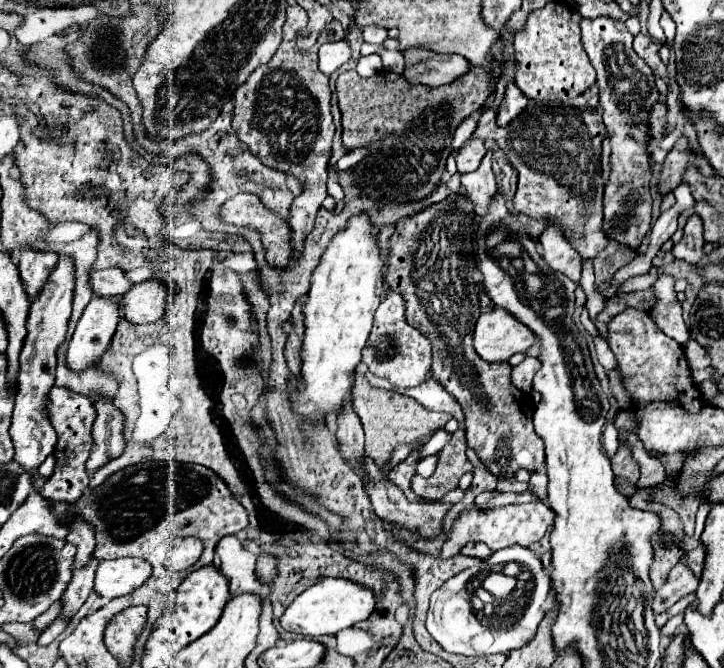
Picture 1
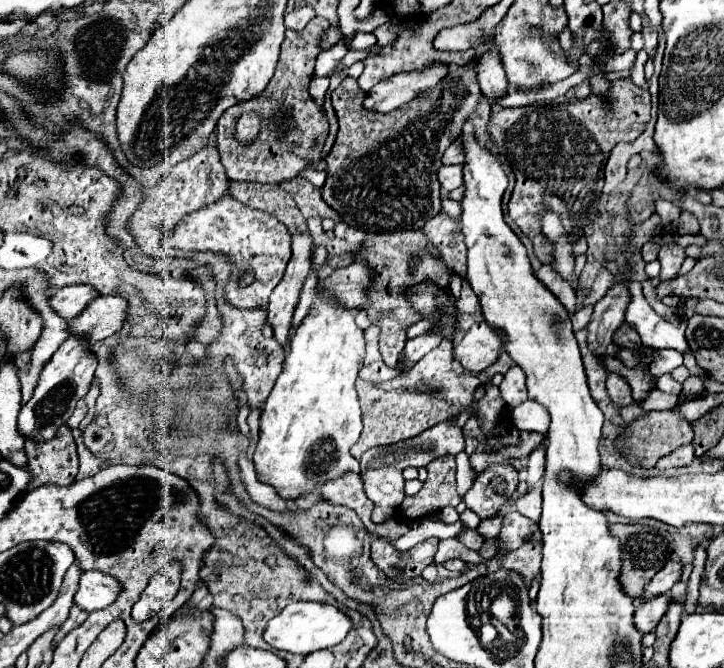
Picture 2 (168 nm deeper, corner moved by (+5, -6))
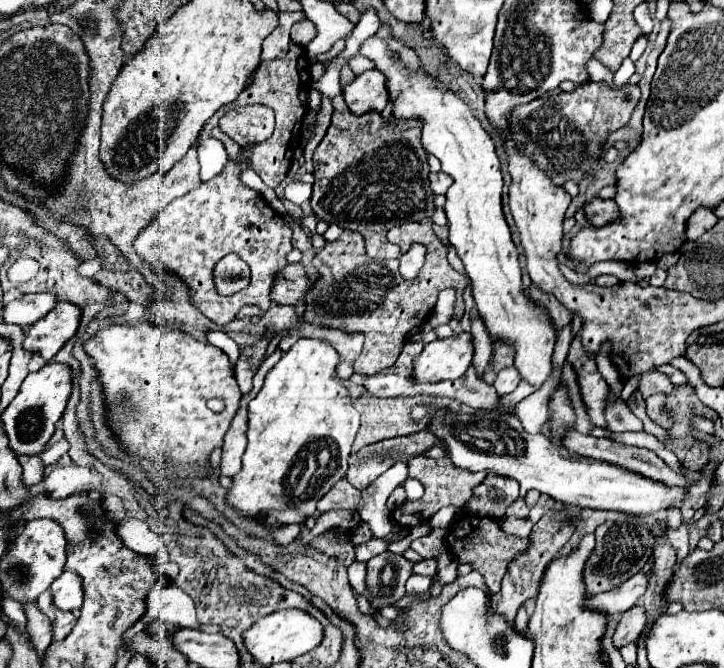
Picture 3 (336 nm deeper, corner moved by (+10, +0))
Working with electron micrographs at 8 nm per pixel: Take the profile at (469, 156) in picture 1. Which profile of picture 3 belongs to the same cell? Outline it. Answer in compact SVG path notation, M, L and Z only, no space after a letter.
M444 171L430 173L430 189L432 189L436 195L438 195L438 193L446 193L450 185L452 185L452 177L446 175Z

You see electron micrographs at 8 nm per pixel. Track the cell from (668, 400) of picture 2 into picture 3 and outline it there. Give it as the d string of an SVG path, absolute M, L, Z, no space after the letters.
M656 393L656 395L648 397L648 399L646 399L646 407L648 407L648 415L650 415L659 426L664 429L672 426L672 420L668 419L663 413L666 402L664 401L664 395L662 395L662 393Z

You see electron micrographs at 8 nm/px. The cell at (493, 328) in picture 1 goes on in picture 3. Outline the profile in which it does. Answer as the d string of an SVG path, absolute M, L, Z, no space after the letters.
M472 333L436 339L428 343L422 355L414 361L414 377L418 381L458 379L472 365L474 339Z

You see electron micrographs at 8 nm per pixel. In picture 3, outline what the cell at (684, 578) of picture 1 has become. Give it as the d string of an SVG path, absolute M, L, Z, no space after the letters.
M636 605L634 609L622 613L618 625L616 625L616 631L614 631L614 645L616 647L622 647L634 639L640 637L642 629L646 625L646 613L644 613L644 607Z

